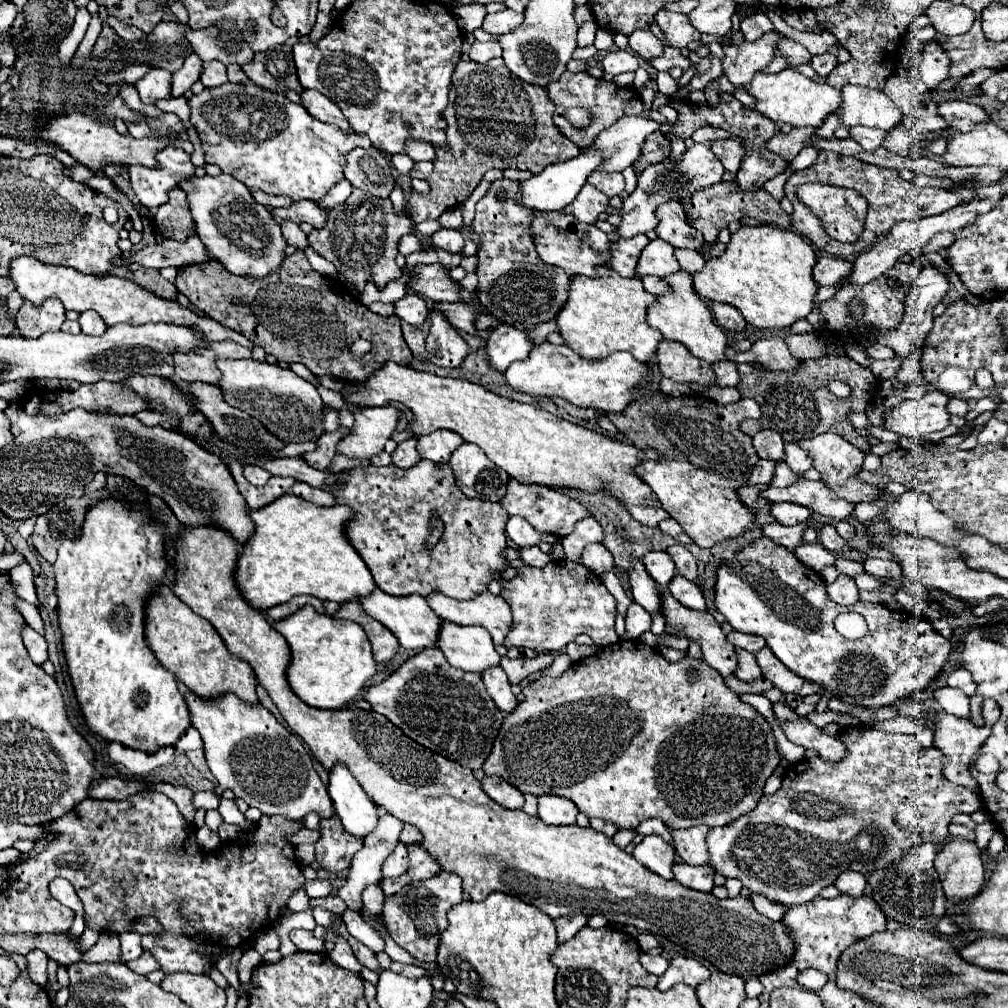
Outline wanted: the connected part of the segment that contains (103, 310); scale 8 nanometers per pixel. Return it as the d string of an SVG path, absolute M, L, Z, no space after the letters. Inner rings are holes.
M20 256L12 260L10 278L16 284L16 290L22 294L24 300L40 306L46 298L58 298L66 310L94 310L100 314L106 326L116 324L146 324L146 322L164 322L164 324L176 324L176 326L188 326L192 324L192 312L184 308L176 300L166 300L156 296L154 292L112 274L104 276L84 276L82 272L66 266L50 266L42 264L32 256Z

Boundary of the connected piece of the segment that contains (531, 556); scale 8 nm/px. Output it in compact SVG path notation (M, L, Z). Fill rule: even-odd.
M534 546L534 548L520 548L518 552L520 552L522 562L528 564L528 566L538 566L538 568L542 568L542 566L546 566L548 562L552 562L552 558L550 558L548 554L544 554L538 546Z

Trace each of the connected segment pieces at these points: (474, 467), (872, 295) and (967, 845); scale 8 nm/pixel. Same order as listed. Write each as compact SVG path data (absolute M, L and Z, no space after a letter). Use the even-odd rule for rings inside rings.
M460 444L448 464L454 472L456 486L464 492L464 496L500 502L506 494L510 476L502 468L496 468L480 446Z
M896 262L884 276L868 282L868 286L856 286L854 294L864 302L866 320L870 324L882 324L882 330L900 324L904 314L904 300L914 280L920 274L916 262Z
M952 838L936 856L936 872L950 906L956 906L980 892L986 880L984 862L974 842Z

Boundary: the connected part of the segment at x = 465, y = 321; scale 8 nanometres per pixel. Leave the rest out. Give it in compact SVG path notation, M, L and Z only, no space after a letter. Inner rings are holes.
M436 302L434 304L434 310L440 310L444 314L444 318L454 326L454 328L460 328L468 334L476 334L476 336L482 336L486 338L488 332L478 332L476 326L474 326L474 320L478 316L478 312L468 306L468 304L462 304L462 302L456 302L456 304L448 304L448 302Z

